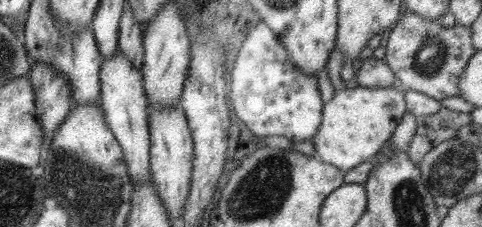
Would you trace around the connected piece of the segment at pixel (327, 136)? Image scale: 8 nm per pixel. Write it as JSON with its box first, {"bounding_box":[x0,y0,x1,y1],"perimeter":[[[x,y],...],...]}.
{"bounding_box":[312,85,406,171],"perimeter":[[[358,85],[339,89],[331,100],[324,103],[321,125],[312,138],[314,155],[342,171],[354,169],[377,156],[405,114],[406,100],[400,86],[369,88]]]}

